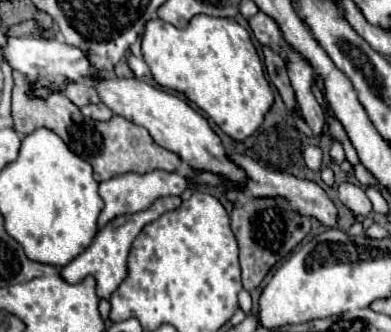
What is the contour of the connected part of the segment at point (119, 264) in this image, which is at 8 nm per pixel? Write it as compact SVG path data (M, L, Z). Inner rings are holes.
M164 196L164 198L158 198L154 200L154 204L142 212L136 212L136 214L124 214L124 216L118 216L114 220L110 220L104 228L98 230L96 238L92 240L92 244L88 246L88 250L84 250L78 258L74 258L68 266L64 266L60 270L60 276L70 282L70 284L76 284L80 282L84 276L94 276L96 278L96 292L100 298L110 298L110 294L118 288L118 284L122 284L122 280L126 278L128 274L128 266L126 266L126 260L128 260L128 252L130 252L130 246L132 246L132 240L140 234L142 226L156 220L158 216L162 216L164 212L170 212L174 208L180 206L180 198L178 196Z

